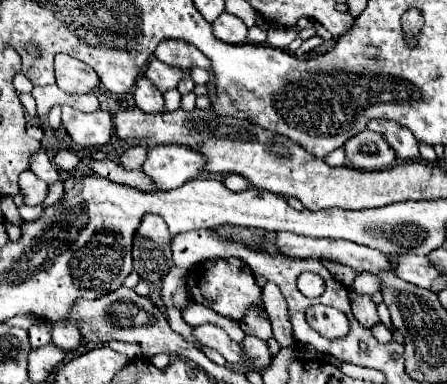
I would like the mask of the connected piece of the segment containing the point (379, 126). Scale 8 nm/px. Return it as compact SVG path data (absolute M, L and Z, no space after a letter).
M373 119L367 123L367 129L381 133L385 137L385 141L389 141L389 145L395 149L399 159L403 159L403 161L417 161L419 159L417 139L403 125L397 125L395 121L389 121L389 119Z

